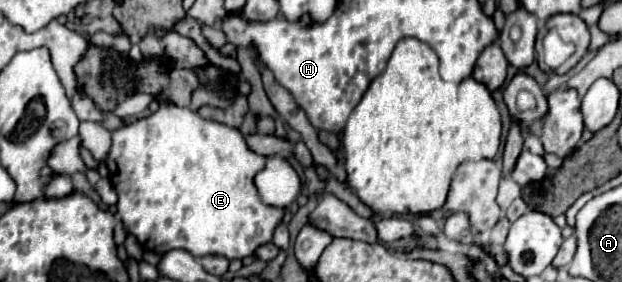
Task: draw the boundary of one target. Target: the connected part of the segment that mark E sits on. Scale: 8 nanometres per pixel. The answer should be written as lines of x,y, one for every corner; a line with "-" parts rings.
161,103
149,117
125,123
111,131
111,135
113,145
107,155
107,167
111,185
119,195
117,213
145,251
163,255
165,251
185,249
193,257
221,255
231,261
253,257
259,247
271,243
287,209
271,207
261,201
253,179
265,167
267,157
251,151
239,129
205,121
189,107

